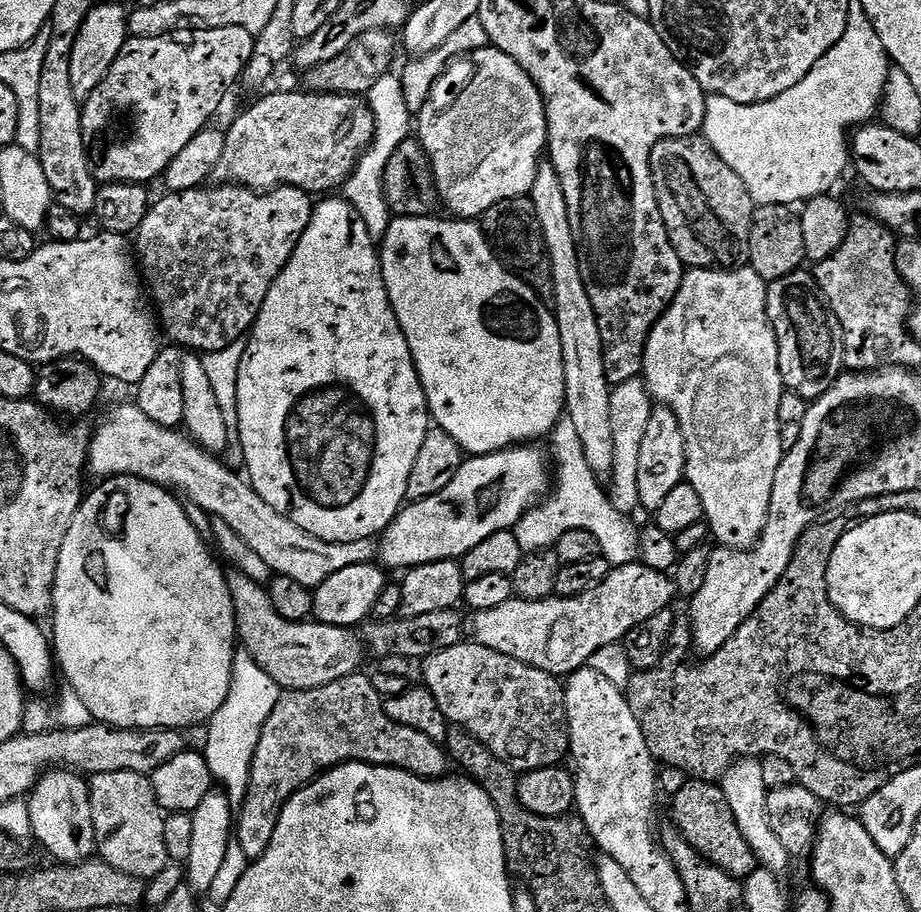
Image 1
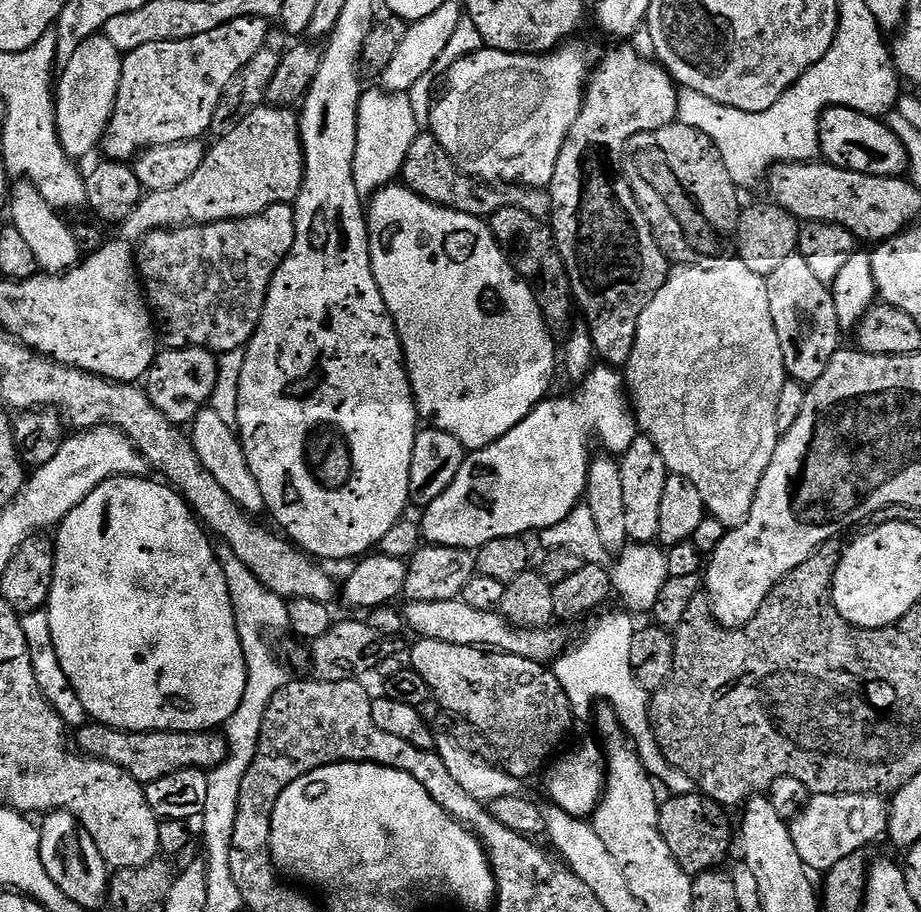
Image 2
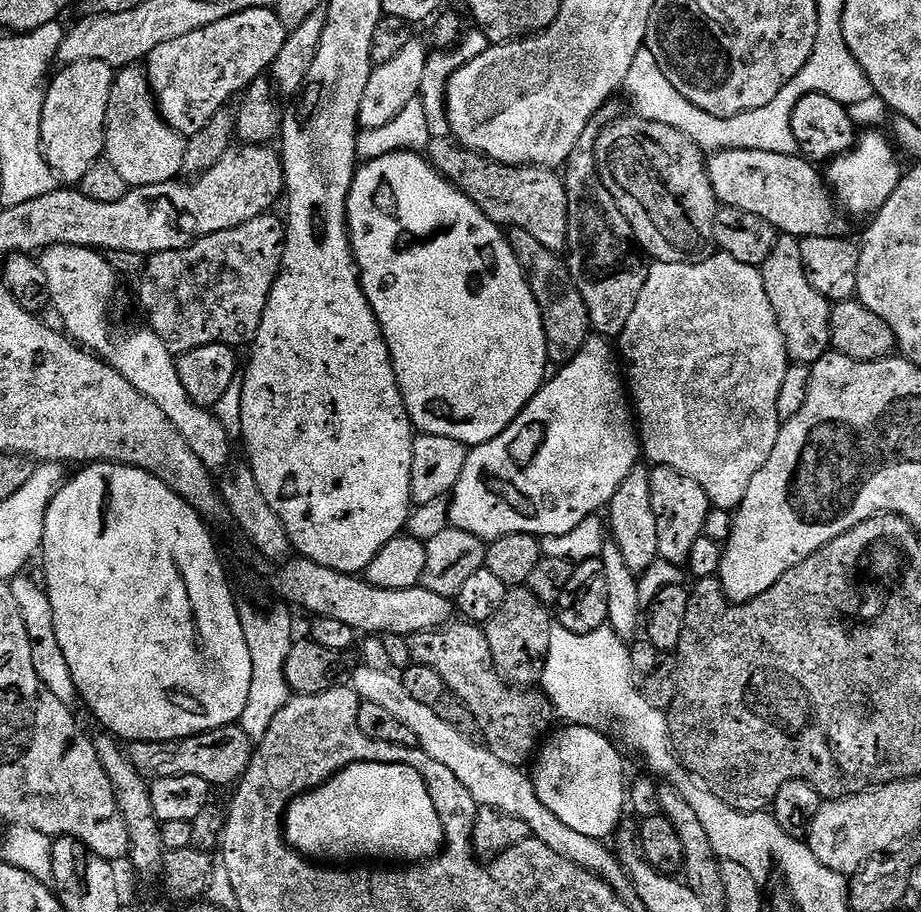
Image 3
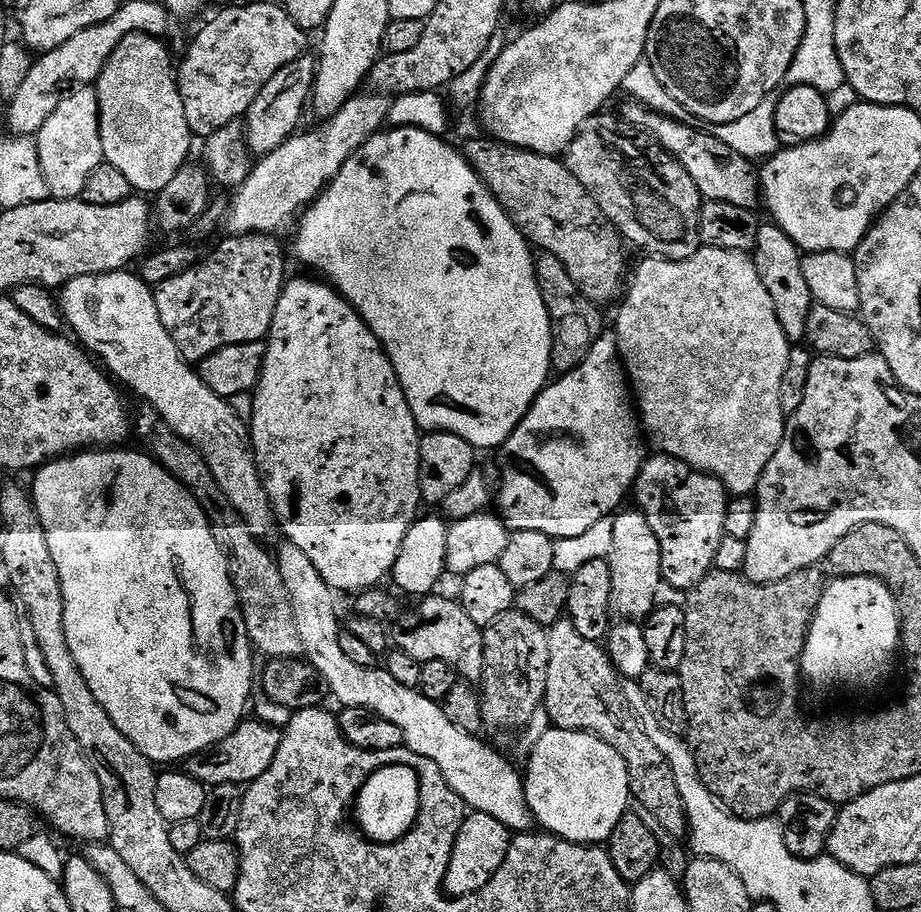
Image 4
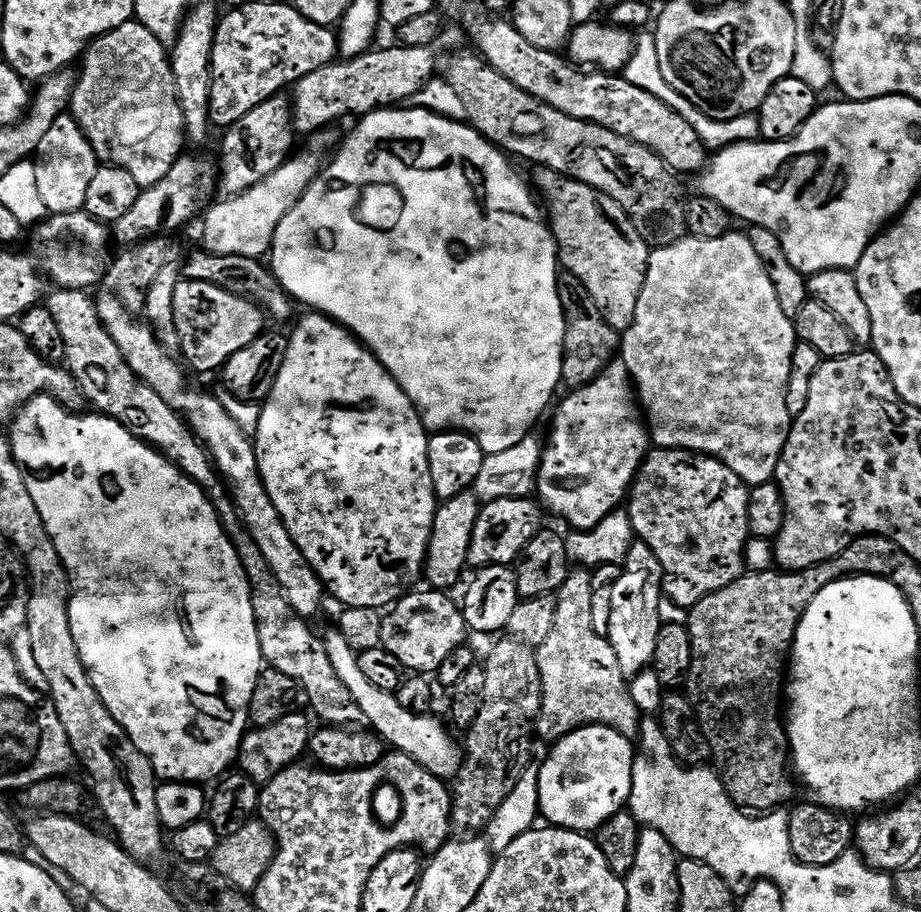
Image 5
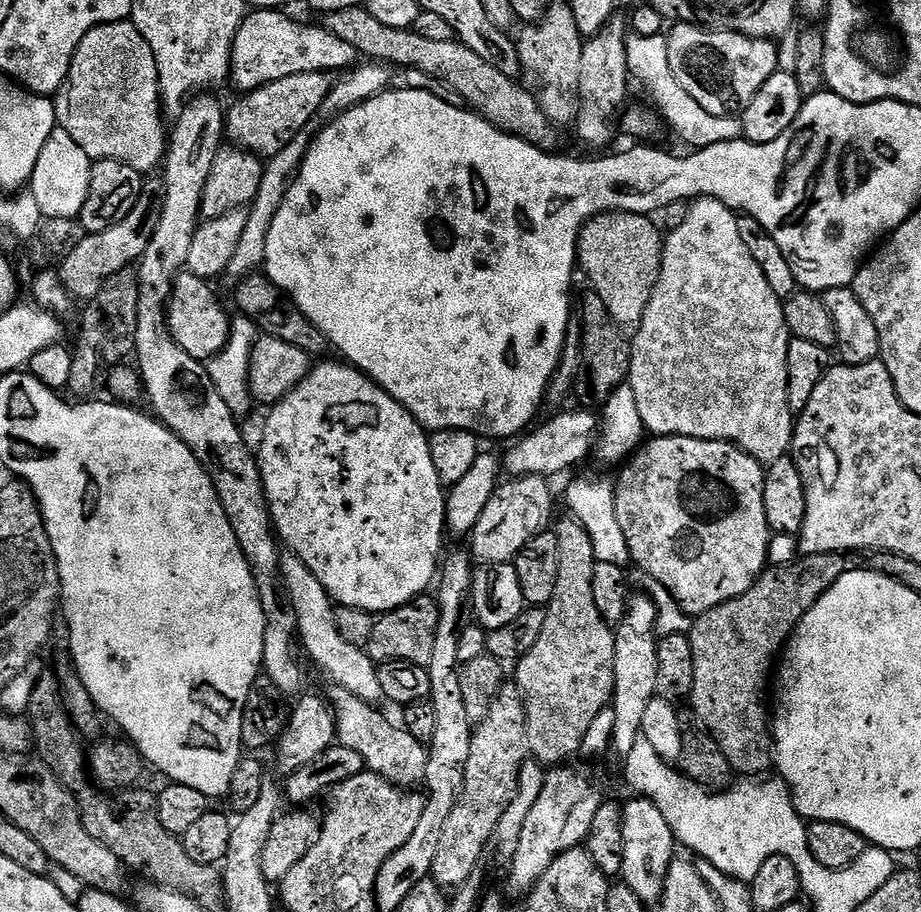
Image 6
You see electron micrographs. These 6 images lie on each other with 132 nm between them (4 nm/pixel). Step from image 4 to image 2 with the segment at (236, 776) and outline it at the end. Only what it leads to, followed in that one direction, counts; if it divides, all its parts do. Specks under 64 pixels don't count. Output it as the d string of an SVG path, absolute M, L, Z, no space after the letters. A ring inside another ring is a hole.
M88 722L79 729L80 734L80 745L78 745L81 753L92 756L96 760L105 760L110 762L114 766L118 766L123 772L128 772L132 777L145 786L152 784L158 778L166 778L166 774L174 774L178 770L186 770L187 768L202 768L205 770L219 769L223 760L230 756L228 750L228 737L223 731L220 730L209 730L207 732L122 732L118 728L110 728L107 724L97 724L95 722Z

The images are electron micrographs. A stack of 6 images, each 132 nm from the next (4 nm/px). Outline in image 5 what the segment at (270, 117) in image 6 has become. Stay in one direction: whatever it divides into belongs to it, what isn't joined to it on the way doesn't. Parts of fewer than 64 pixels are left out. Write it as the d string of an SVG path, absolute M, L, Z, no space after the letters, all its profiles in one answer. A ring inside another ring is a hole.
M377 47L375 50L369 50L362 53L361 56L354 56L351 58L340 58L331 64L322 66L318 70L314 70L314 74L306 74L301 80L294 85L290 92L290 109L292 113L292 123L294 125L295 131L300 132L316 132L319 128L324 127L326 124L332 124L335 120L340 120L343 116L353 116L353 118L359 118L361 116L367 116L369 112L377 112L380 108L395 108L397 106L403 105L405 102L411 101L414 94L418 94L420 91L428 85L429 80L433 79L438 72L438 64L436 68L436 48L408 48L408 47L397 47L397 52L391 52L388 48Z

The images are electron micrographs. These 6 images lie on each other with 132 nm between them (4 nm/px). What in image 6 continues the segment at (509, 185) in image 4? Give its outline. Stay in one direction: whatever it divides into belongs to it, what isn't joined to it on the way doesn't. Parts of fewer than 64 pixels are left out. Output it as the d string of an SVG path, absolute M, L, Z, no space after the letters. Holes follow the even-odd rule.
M602 212L593 216L581 228L580 238L576 241L579 271L584 271L592 279L591 287L617 318L623 317L624 312L624 300L620 292L636 296L644 287L645 291L660 271L660 254L663 250L662 234L649 217L629 212Z

